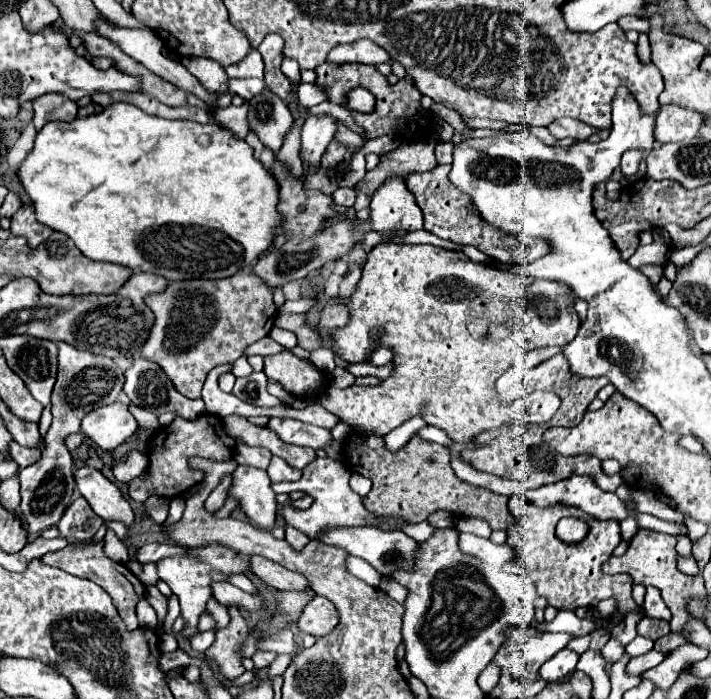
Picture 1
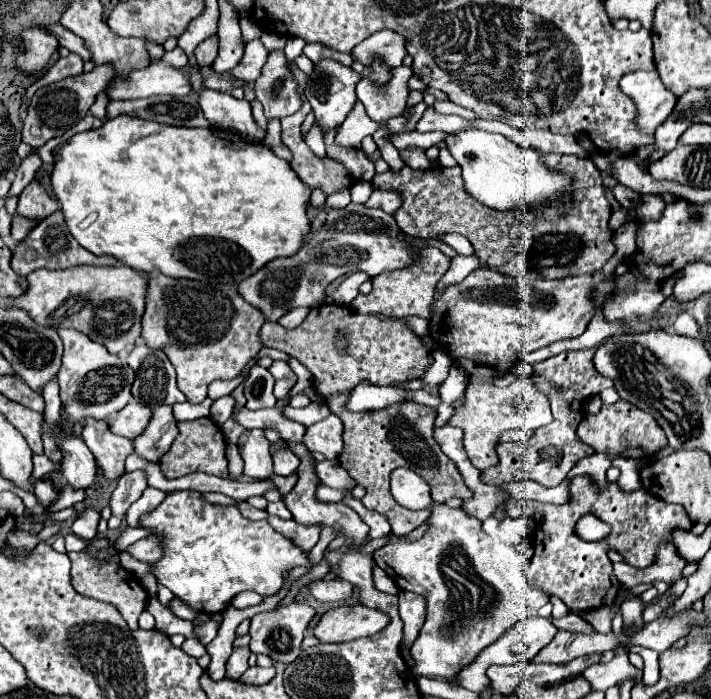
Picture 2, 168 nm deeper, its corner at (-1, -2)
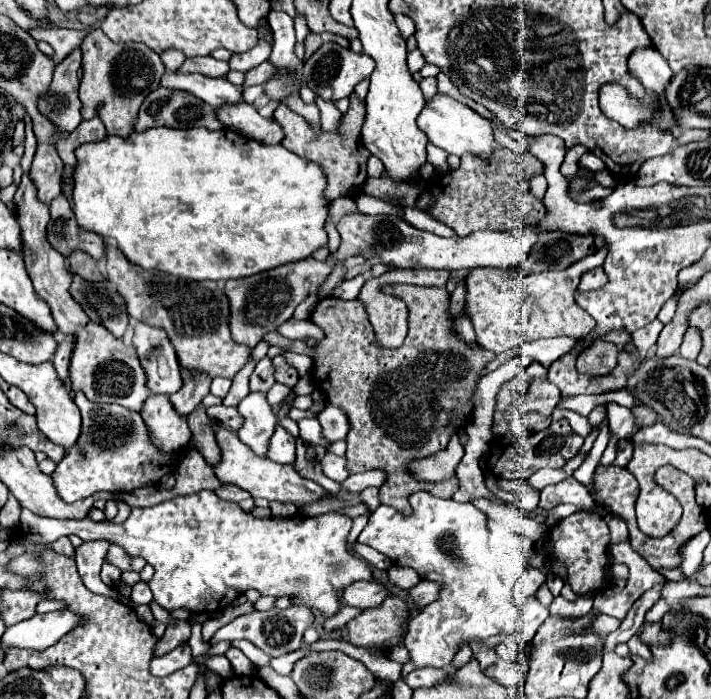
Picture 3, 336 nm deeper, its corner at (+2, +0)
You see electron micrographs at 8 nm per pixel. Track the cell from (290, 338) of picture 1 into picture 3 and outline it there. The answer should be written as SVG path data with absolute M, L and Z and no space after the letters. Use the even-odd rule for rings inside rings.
M303 419L303 421L299 421L299 429L301 429L301 439L307 441L309 445L321 445L325 449L331 445L331 441L325 441L321 437L321 423L319 421Z

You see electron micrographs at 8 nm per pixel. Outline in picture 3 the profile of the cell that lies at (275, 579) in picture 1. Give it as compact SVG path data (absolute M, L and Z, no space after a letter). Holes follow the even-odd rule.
M357 581L345 589L345 603L349 607L371 609L379 607L385 597L389 597L389 589L377 581Z

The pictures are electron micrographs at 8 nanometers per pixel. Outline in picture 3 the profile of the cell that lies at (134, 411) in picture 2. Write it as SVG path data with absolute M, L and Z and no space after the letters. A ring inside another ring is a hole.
M151 395L141 411L153 443L165 451L181 451L189 441L189 425L185 421L187 415L181 415L173 409L169 395Z

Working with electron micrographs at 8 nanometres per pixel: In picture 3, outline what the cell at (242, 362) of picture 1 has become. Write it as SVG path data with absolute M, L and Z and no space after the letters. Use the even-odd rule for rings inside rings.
M215 377L213 383L211 383L211 393L223 399L223 397L229 393L229 387L231 387L231 381L229 381L229 379L225 379L225 377Z

